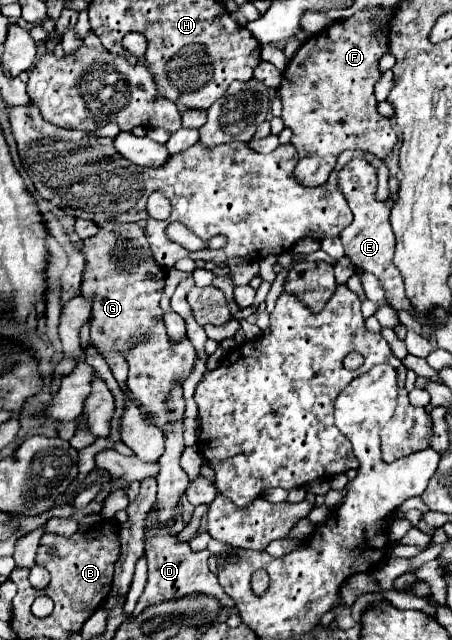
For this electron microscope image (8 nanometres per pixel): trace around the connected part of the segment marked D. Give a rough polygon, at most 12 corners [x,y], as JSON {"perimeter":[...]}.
{"perimeter":[[169,536],[145,538],[149,578],[133,616],[173,596],[203,592],[235,607],[209,568]]}

